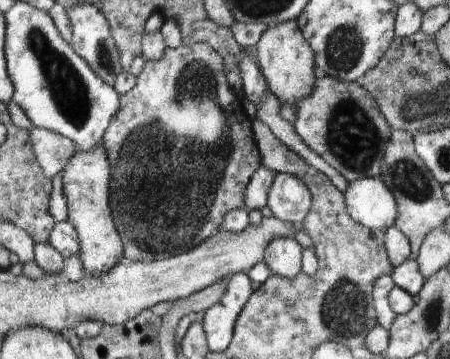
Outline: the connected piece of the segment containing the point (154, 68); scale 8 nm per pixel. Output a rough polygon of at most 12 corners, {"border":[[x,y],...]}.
{"border":[[208,43],[145,60],[102,137],[124,260],[245,208],[252,119]]}

